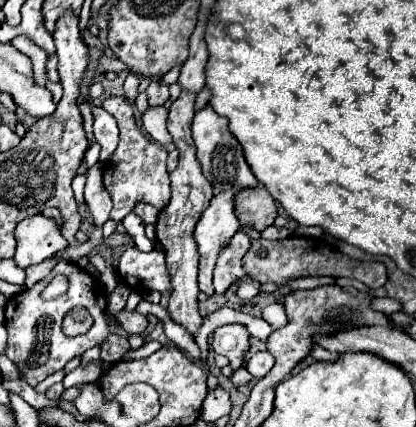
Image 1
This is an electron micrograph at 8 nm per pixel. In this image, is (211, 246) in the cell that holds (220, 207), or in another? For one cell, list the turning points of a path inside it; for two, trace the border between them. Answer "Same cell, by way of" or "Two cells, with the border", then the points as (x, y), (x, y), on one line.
Same cell, by way of (218, 226)

